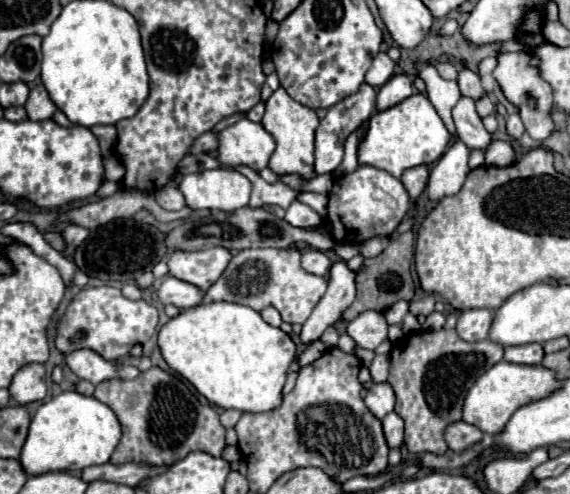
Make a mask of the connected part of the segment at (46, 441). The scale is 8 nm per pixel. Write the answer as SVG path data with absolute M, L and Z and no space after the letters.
M62 392L36 410L18 460L28 476L76 472L94 464L106 464L118 446L120 436L122 430L118 418L106 404L78 392Z

